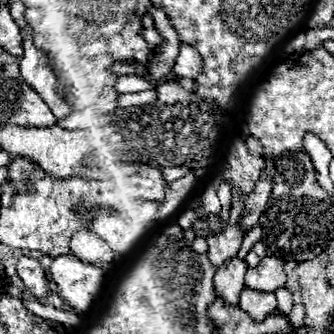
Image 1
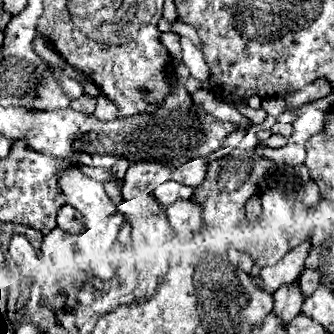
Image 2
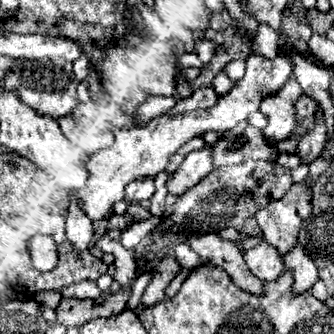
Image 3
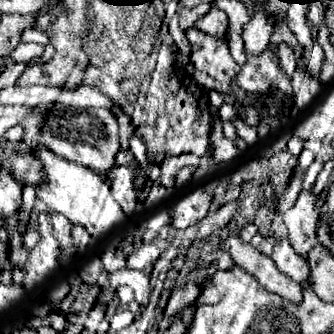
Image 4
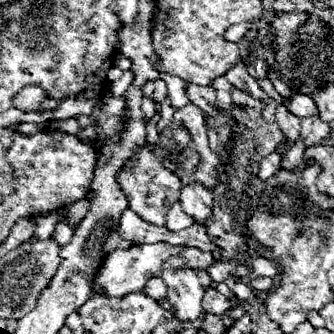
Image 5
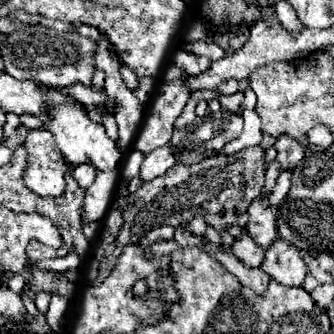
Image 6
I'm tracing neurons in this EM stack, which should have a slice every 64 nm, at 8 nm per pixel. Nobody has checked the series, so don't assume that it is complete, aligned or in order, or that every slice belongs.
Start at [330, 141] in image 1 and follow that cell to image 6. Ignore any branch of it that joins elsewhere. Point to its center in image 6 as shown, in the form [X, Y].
[290, 98]

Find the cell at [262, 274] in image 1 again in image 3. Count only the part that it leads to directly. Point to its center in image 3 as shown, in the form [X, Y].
[306, 273]

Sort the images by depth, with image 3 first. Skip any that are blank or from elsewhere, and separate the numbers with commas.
3, 4, 6, 5, 2, 1

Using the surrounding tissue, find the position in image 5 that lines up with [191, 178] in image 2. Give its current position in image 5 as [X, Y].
[173, 194]

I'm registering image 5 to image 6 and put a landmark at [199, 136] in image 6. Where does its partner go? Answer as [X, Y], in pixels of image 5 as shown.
[182, 143]

